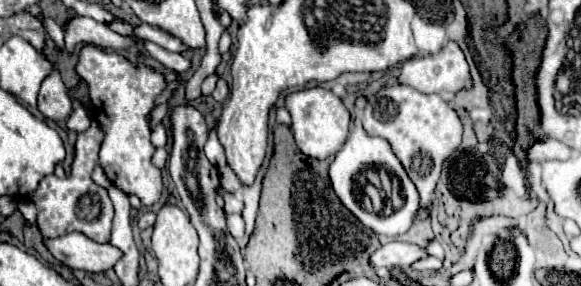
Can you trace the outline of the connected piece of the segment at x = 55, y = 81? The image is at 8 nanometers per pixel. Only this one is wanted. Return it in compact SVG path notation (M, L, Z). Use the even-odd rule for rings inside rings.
M54 68L42 82L40 94L38 94L38 110L50 118L50 120L66 120L72 112L72 102L66 92L66 86L62 82L60 70Z

